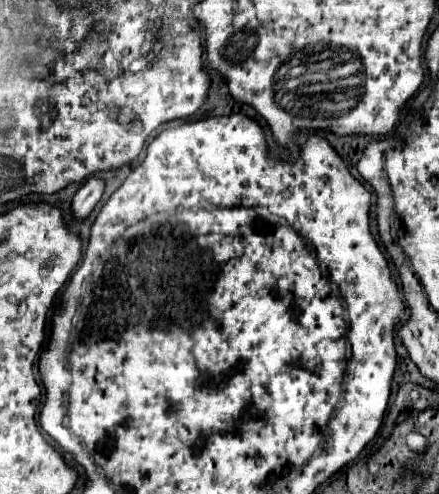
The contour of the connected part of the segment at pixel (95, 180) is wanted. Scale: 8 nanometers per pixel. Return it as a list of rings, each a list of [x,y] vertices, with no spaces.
[[[90,176],[72,200],[72,210],[76,218],[86,218],[92,212],[92,208],[100,202],[102,194],[104,194],[104,180],[100,176]]]

